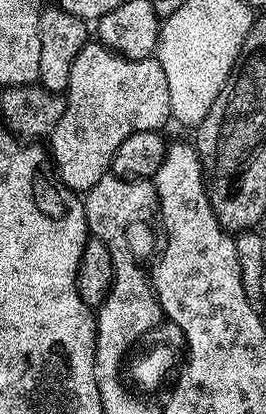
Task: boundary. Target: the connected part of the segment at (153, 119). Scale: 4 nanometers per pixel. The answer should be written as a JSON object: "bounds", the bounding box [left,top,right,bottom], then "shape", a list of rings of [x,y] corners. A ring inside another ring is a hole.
{"bounds":[47,39,171,191],"shape":[[[96,39],[75,55],[69,87],[63,96],[63,119],[49,134],[47,148],[57,176],[74,191],[87,191],[106,177],[123,139],[135,132],[164,130],[165,120],[168,122],[171,117],[167,75],[163,75],[156,56],[127,59]]]}

